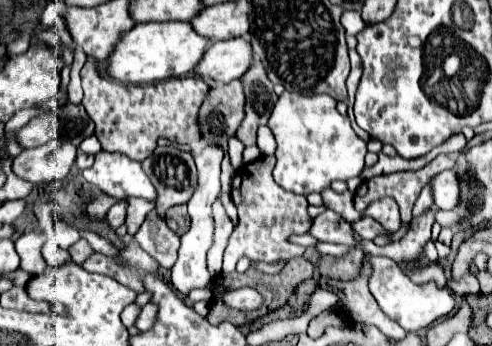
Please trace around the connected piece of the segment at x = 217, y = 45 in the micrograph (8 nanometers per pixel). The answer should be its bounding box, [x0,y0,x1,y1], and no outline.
[196,37,252,83]

